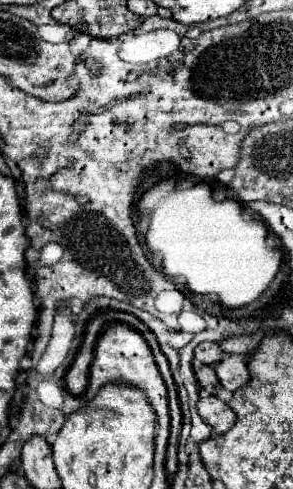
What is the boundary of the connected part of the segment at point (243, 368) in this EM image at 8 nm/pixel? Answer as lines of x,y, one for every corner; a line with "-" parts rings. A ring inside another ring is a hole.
225,355
217,365
215,365
217,377
225,389
231,393
237,391
241,385
249,383
249,369
247,361
241,355

